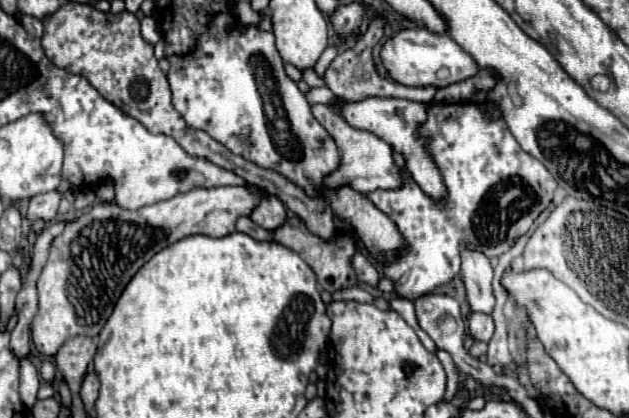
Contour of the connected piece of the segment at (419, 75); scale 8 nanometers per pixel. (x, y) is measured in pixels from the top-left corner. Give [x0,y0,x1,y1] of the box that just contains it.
[380,27,478,87]

